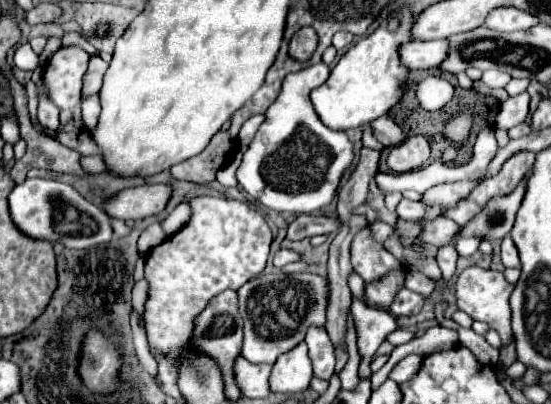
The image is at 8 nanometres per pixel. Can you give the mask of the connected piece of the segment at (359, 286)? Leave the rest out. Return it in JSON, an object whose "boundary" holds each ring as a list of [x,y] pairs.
{"boundary":[[[355,272],[351,274],[349,284],[351,284],[351,292],[353,292],[353,296],[359,298],[363,304],[367,304],[367,298],[365,298],[365,282],[359,280],[359,276],[355,276]]]}

